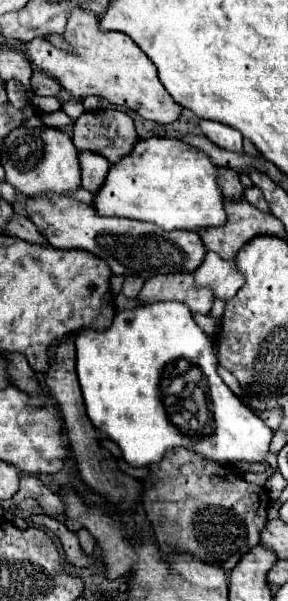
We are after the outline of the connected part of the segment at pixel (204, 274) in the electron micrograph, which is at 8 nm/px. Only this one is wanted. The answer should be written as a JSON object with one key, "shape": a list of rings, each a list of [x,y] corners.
{"shape":[[[207,251],[203,265],[199,267],[199,271],[195,271],[195,285],[209,287],[215,299],[221,301],[229,301],[231,297],[235,297],[243,281],[245,279],[235,269],[235,261],[225,261],[213,251]]]}

